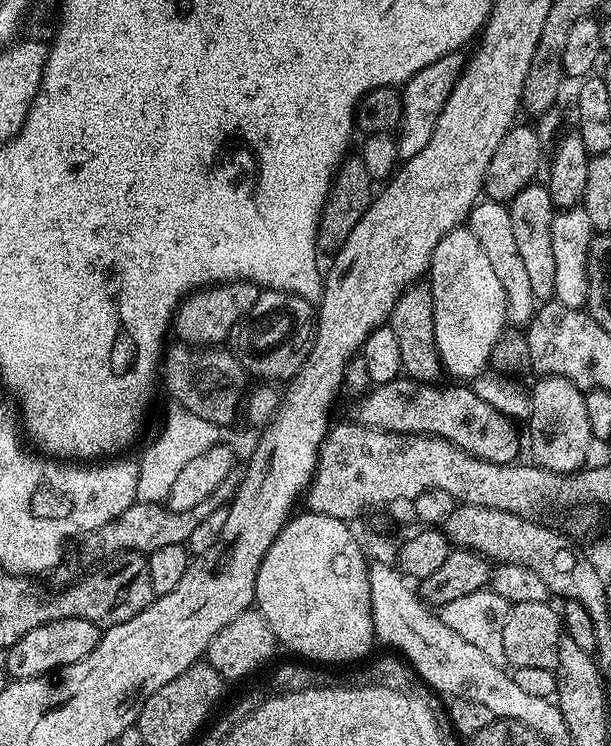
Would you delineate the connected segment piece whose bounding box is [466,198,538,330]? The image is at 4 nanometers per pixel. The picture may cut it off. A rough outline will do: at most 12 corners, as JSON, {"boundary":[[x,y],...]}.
{"boundary":[[481,199],[466,221],[524,330],[538,307],[508,204]]}

